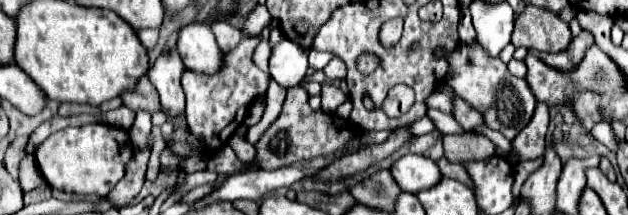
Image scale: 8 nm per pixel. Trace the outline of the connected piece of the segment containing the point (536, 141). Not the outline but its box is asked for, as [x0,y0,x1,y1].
[507,103,549,165]

